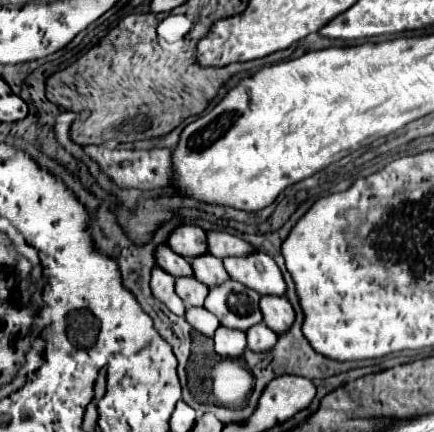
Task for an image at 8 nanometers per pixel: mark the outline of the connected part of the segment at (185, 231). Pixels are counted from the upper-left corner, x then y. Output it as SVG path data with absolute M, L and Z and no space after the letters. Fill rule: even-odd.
M181 225L171 233L169 247L185 259L195 259L207 253L207 233L195 225Z

